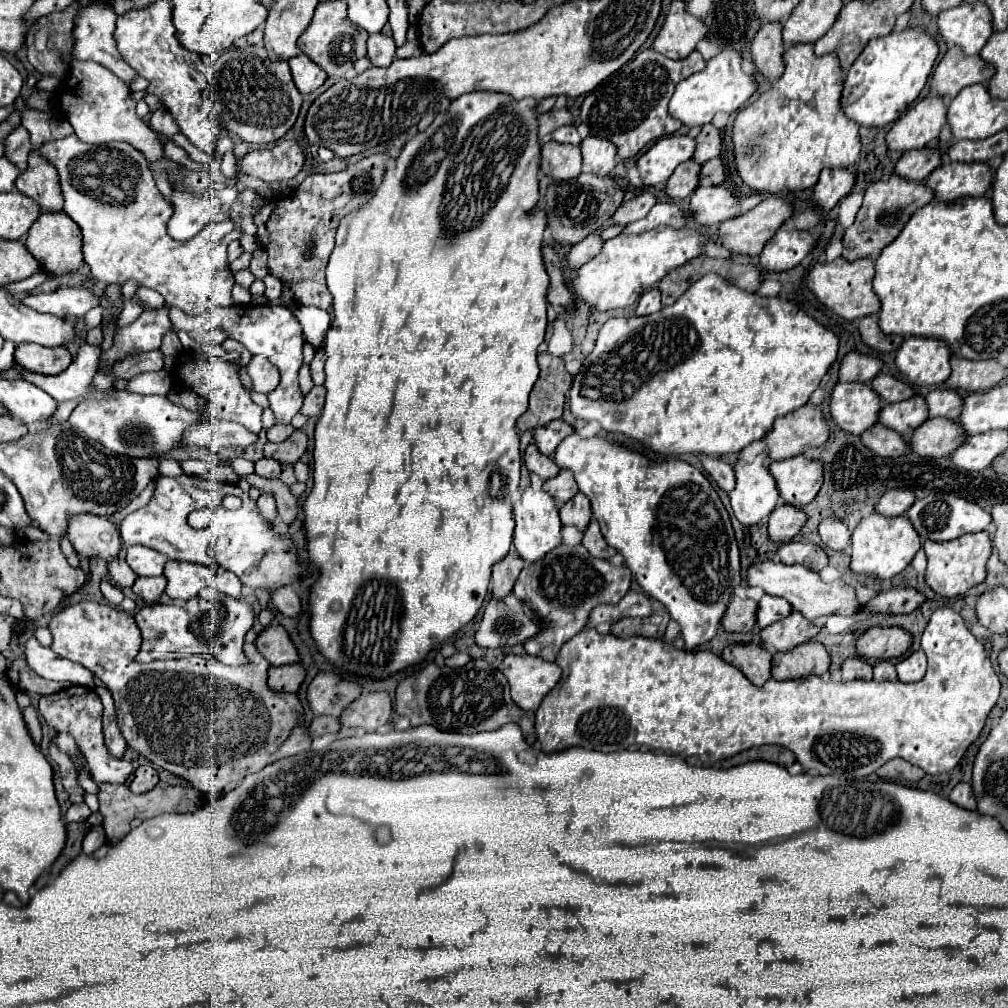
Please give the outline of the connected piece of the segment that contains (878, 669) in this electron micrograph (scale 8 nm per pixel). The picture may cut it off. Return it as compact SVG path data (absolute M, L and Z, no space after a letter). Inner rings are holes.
M889 660L877 662L873 666L873 680L883 682L883 680L897 680L897 672L895 672L895 664Z

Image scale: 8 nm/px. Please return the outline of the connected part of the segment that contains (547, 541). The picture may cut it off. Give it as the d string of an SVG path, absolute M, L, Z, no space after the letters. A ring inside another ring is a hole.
M527 488L521 494L521 502L513 506L513 518L515 518L513 546L521 556L521 560L525 560L527 564L539 562L541 558L545 558L545 554L549 554L549 550L555 550L557 546L561 546L561 520L557 514L557 506L547 492L543 490L535 492Z

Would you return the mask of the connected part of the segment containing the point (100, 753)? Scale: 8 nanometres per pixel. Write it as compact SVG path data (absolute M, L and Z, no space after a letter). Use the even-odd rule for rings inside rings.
M69 686L61 692L55 692L53 696L41 696L39 700L39 712L47 720L47 724L57 730L57 732L67 732L75 738L79 750L85 754L89 766L91 766L91 776L93 780L99 782L113 782L121 784L127 780L127 776L133 772L133 766L129 762L121 762L119 758L113 758L105 746L102 714L103 705L99 696L95 694L93 688L85 686Z

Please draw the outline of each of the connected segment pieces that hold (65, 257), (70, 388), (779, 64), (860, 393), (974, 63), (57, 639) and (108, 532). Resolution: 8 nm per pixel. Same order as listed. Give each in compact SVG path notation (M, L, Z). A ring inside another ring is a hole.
M41 212L35 224L29 228L25 246L31 250L33 258L41 264L43 272L51 276L63 276L79 270L83 266L81 254L81 230L65 212Z
M83 344L79 348L75 362L65 372L61 372L57 376L43 376L43 374L27 372L23 368L21 368L21 374L31 384L43 388L57 402L67 402L67 400L77 400L77 398L105 400L105 398L111 398L115 394L115 388L97 390L93 386L97 366L99 366L99 346Z
M763 24L751 42L751 58L759 74L767 82L775 82L783 74L783 40L781 24Z
M835 384L829 398L829 412L833 422L849 432L861 434L877 422L877 412L881 410L879 396L869 388L869 384Z
M949 48L934 69L930 88L949 102L961 88L983 84L993 76L993 66L985 64L979 56L963 56L959 48Z
M93 600L79 602L59 610L51 618L49 630L53 632L51 648L57 656L85 666L95 674L95 678L99 678L111 690L117 710L117 724L121 728L127 746L143 754L155 766L161 766L185 778L205 794L223 792L223 788L229 782L243 780L247 774L259 772L263 766L273 764L279 758L287 758L307 750L305 730L301 732L299 728L301 702L297 700L295 694L285 694L275 690L271 692L271 688L267 686L269 662L257 652L255 644L243 646L243 652L247 656L245 666L225 666L215 658L203 658L203 656L141 664L135 660L141 648L141 632L133 616Z
M79 514L69 518L69 530L65 534L73 544L75 552L81 556L113 558L121 550L121 538L117 526L113 526L105 516Z

